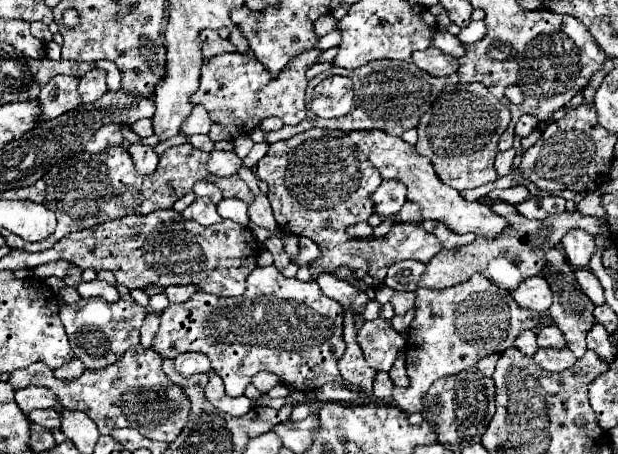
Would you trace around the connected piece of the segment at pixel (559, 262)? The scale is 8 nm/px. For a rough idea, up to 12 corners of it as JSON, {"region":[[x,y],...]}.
{"region":[[551,248],[541,276],[549,282],[551,318],[581,358],[593,304],[563,250]]}

